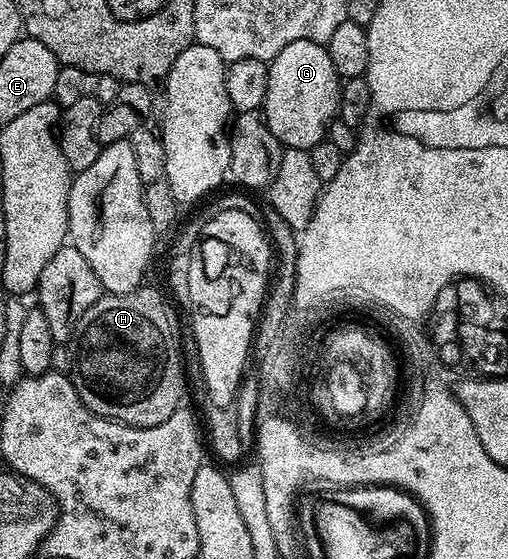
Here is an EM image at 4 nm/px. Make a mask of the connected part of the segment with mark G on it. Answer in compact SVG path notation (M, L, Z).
M294 40L268 63L268 75L270 84L266 84L262 113L281 147L309 151L314 144L325 141L328 123L337 117L340 108L342 85L327 49L319 42Z

